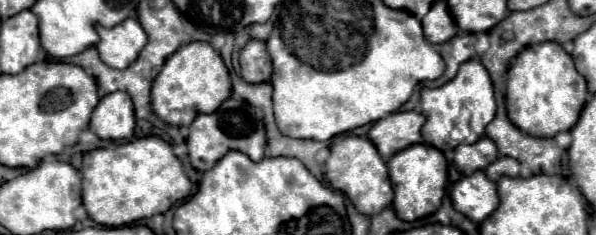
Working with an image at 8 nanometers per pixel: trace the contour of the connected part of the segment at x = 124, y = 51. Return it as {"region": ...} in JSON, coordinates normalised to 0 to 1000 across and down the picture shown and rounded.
{"region":[[[210,81],[190,123],[169,123],[169,174],[161,209],[169,226],[169,260],[190,294],[213,294],[243,200],[247,149],[233,89]]]}

